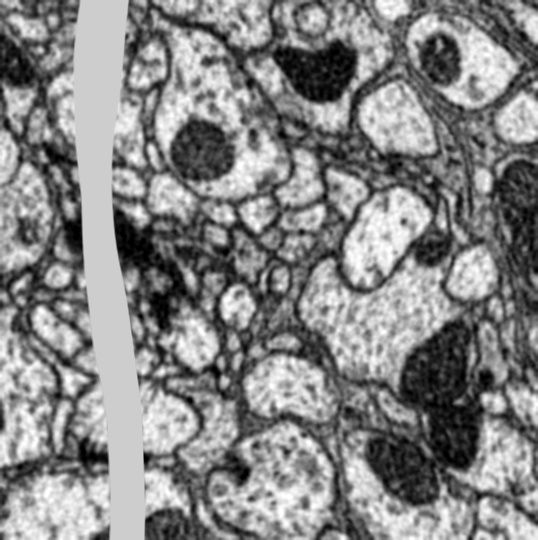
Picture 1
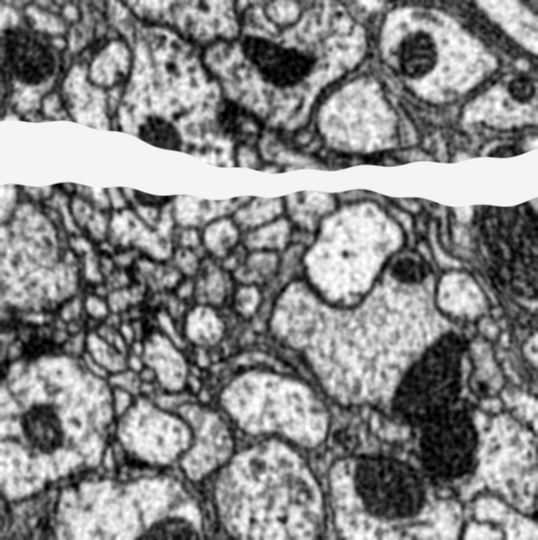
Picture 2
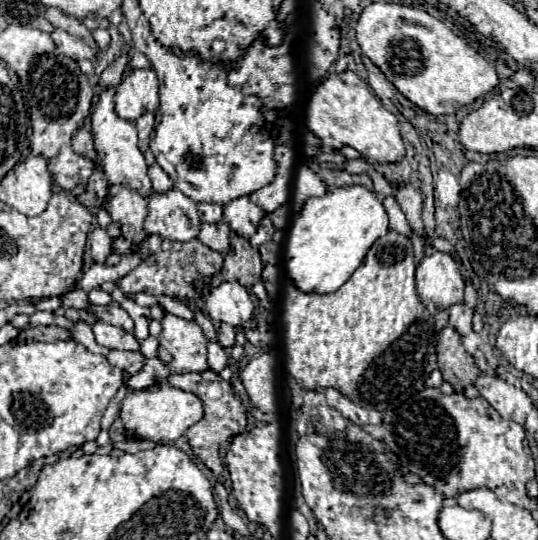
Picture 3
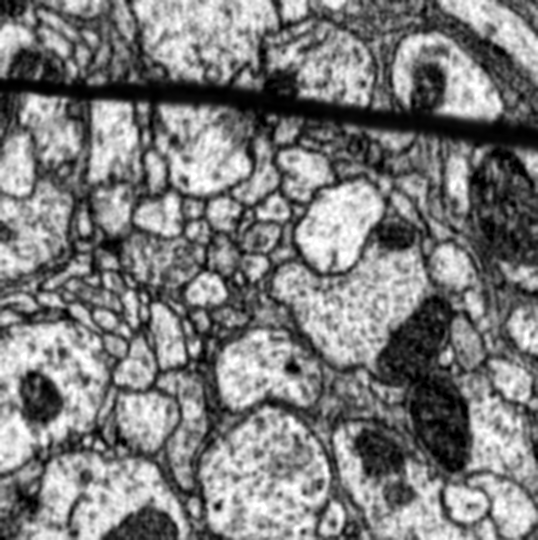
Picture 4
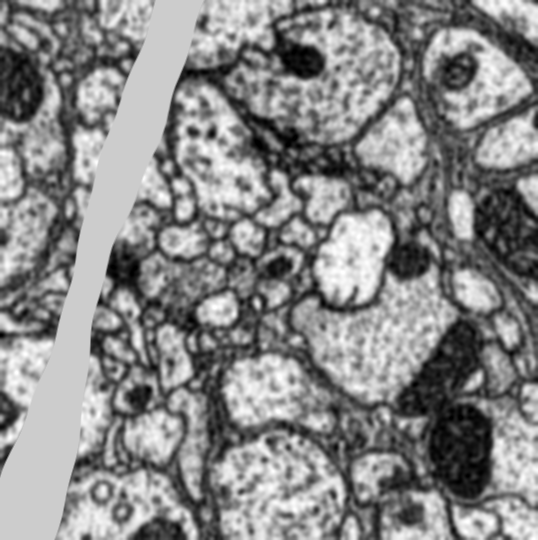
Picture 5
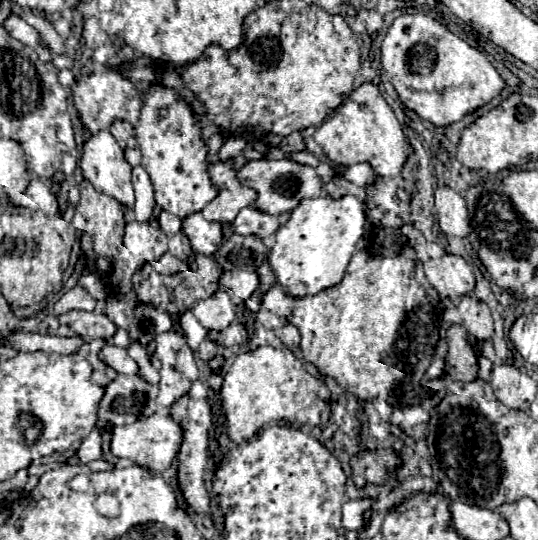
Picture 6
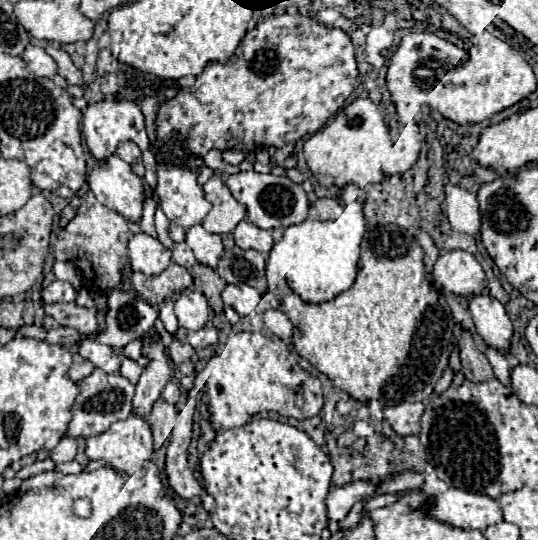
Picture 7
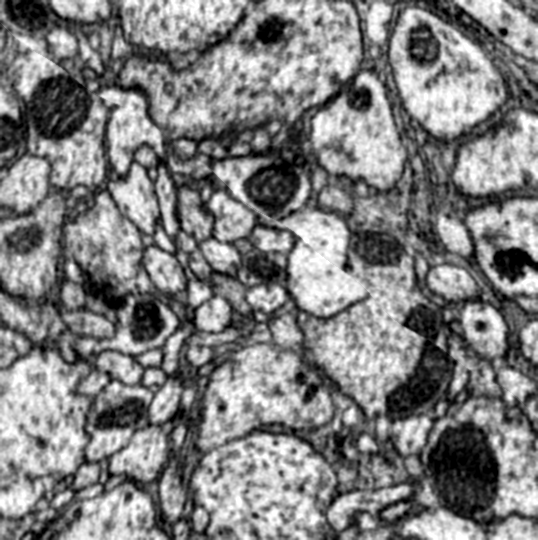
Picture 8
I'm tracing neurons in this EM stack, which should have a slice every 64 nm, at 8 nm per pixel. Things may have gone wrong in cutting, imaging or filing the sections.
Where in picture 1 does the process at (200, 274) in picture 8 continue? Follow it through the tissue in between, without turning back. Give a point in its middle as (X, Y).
(220, 238)

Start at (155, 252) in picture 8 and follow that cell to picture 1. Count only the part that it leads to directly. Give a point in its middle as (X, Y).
(168, 199)

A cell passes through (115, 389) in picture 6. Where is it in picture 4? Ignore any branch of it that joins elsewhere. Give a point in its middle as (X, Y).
(140, 370)

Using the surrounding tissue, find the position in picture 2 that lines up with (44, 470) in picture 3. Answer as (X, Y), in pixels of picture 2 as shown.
(60, 493)

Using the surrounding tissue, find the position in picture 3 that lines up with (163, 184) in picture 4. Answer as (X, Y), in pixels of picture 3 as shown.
(175, 193)

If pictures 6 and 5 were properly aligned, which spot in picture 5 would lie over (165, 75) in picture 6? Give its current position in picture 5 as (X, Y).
(200, 81)

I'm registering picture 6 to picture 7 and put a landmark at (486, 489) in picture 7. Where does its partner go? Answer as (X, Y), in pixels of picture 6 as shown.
(489, 505)

